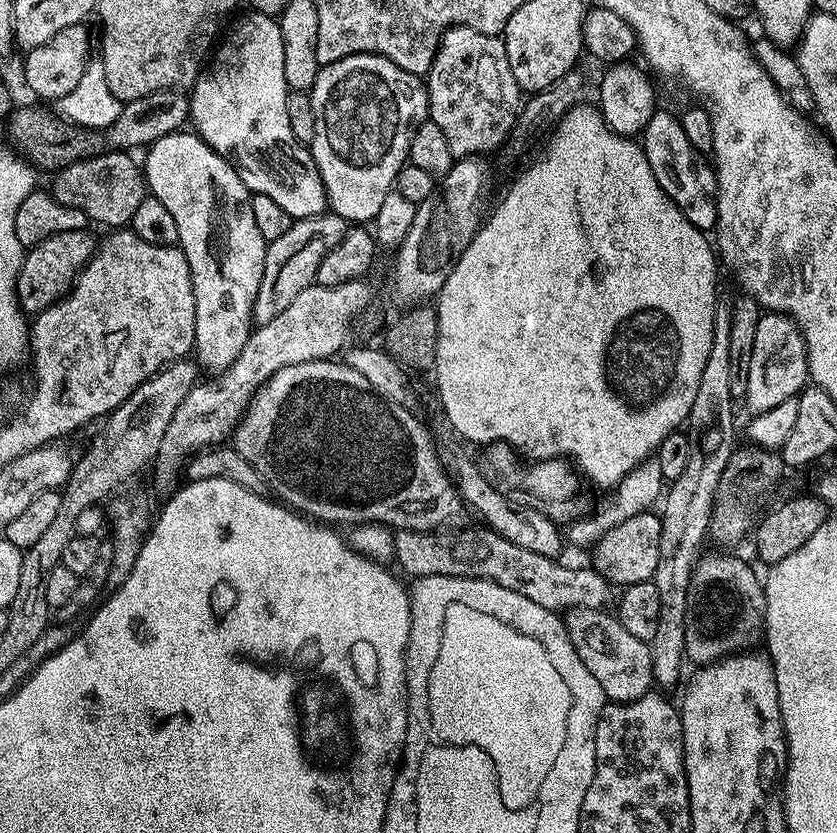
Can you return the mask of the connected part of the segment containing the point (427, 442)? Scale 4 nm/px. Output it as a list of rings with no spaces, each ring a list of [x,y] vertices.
[[[329,358],[327,360],[298,362],[298,366],[282,366],[282,370],[274,373],[252,395],[252,401],[248,403],[247,412],[236,426],[234,447],[238,450],[238,454],[242,454],[242,458],[246,458],[250,462],[250,466],[254,466],[254,470],[258,470],[258,474],[263,478],[265,485],[269,489],[273,488],[277,492],[275,495],[287,507],[301,514],[307,514],[311,519],[329,526],[340,526],[344,519],[348,519],[348,522],[352,524],[371,524],[375,522],[377,524],[387,524],[393,530],[413,528],[419,532],[431,532],[441,526],[455,525],[459,521],[456,519],[463,512],[466,512],[466,505],[460,499],[460,491],[453,484],[449,469],[442,463],[442,456],[440,460],[440,452],[436,449],[436,444],[432,441],[427,426],[414,413],[408,412],[412,410],[407,407],[389,404],[383,396],[380,396],[368,385],[366,378],[362,378],[362,374],[358,374],[358,370],[354,370],[347,362],[340,361],[339,364],[338,361],[339,359]]]

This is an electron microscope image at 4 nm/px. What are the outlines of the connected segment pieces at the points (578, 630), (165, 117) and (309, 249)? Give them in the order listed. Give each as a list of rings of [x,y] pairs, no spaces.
[[[574,608],[563,617],[563,621],[572,649],[578,654],[582,666],[598,678],[598,686],[602,686],[609,701],[629,704],[642,698],[653,687],[649,641],[634,638],[634,634],[630,634],[613,613],[611,616],[608,610]]]
[[[178,88],[158,90],[154,94],[146,94],[146,98],[134,98],[123,105],[120,117],[108,128],[103,129],[102,135],[77,127],[59,115],[51,116],[44,108],[17,107],[7,121],[6,127],[9,132],[7,135],[11,143],[37,169],[59,170],[74,163],[75,160],[82,160],[85,156],[94,156],[105,151],[106,145],[112,150],[133,150],[132,148],[140,147],[143,149],[166,134],[181,131],[190,120],[189,99],[189,93]]]
[[[326,210],[321,216],[293,220],[286,234],[267,241],[262,282],[258,282],[258,294],[252,307],[253,325],[259,326],[278,318],[278,314],[282,314],[282,310],[286,310],[286,306],[290,306],[290,302],[302,294],[302,290],[316,284],[316,271],[318,266],[322,266],[322,258],[326,258],[326,254],[330,254],[330,250],[338,246],[342,238],[346,238],[349,227],[349,221]]]

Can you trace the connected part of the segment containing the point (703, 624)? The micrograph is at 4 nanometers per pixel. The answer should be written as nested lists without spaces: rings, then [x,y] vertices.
[[[712,550],[712,551],[716,551],[716,552],[710,553],[709,556],[708,556],[708,553],[701,555],[700,559],[697,560],[695,566],[692,567],[692,573],[690,574],[690,586],[688,587],[688,609],[686,610],[686,638],[684,639],[684,655],[685,655],[685,657],[687,657],[687,659],[689,661],[691,661],[691,663],[693,660],[693,662],[694,662],[693,665],[696,665],[696,666],[703,666],[706,664],[711,664],[717,660],[724,659],[725,656],[731,656],[733,654],[739,653],[741,650],[747,649],[749,646],[752,646],[752,645],[747,646],[747,644],[754,643],[755,640],[758,638],[761,639],[761,636],[762,636],[762,633],[764,630],[764,615],[766,614],[766,598],[764,597],[764,586],[763,586],[761,577],[759,575],[756,577],[755,570],[752,569],[751,566],[748,565],[747,562],[744,561],[742,557],[740,557],[740,556],[728,556],[728,555],[732,555],[732,554],[725,554],[723,551],[720,551],[720,550]]]

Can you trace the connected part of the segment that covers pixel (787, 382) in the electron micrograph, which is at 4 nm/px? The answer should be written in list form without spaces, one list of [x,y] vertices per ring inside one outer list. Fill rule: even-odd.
[[[768,312],[761,315],[758,322],[758,331],[754,334],[754,350],[750,354],[750,374],[746,378],[746,394],[742,397],[743,403],[748,403],[749,413],[765,412],[773,406],[779,406],[799,397],[809,383],[808,374],[808,347],[800,327],[792,321],[791,316],[781,316],[778,312]]]

